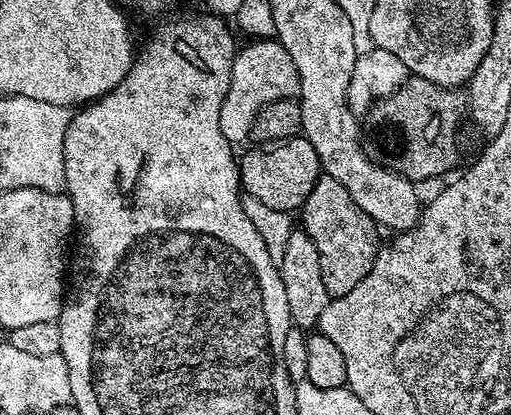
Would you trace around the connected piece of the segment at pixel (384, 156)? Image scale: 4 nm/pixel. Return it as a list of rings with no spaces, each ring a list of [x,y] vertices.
[[[410,75],[400,92],[384,96],[365,113],[363,128],[368,135],[363,143],[367,158],[414,182],[441,176],[457,164],[457,127],[461,120],[463,124],[466,112],[466,97],[458,89],[441,88]]]

